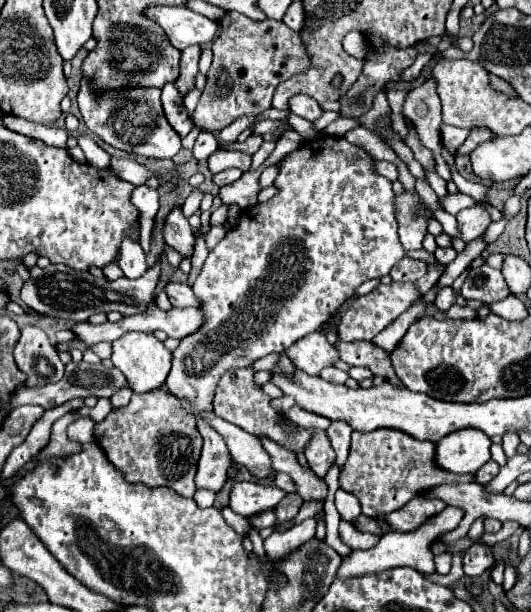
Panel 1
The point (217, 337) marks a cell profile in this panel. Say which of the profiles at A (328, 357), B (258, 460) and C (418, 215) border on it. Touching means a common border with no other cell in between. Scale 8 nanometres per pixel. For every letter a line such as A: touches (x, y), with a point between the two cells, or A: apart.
A: touches (301, 338)
B: touches (218, 432)
C: touches (397, 224)

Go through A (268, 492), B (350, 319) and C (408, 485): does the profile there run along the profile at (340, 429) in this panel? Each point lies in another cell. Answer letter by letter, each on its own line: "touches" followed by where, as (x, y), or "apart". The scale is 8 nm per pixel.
A: apart
B: apart
C: touches (348, 451)

